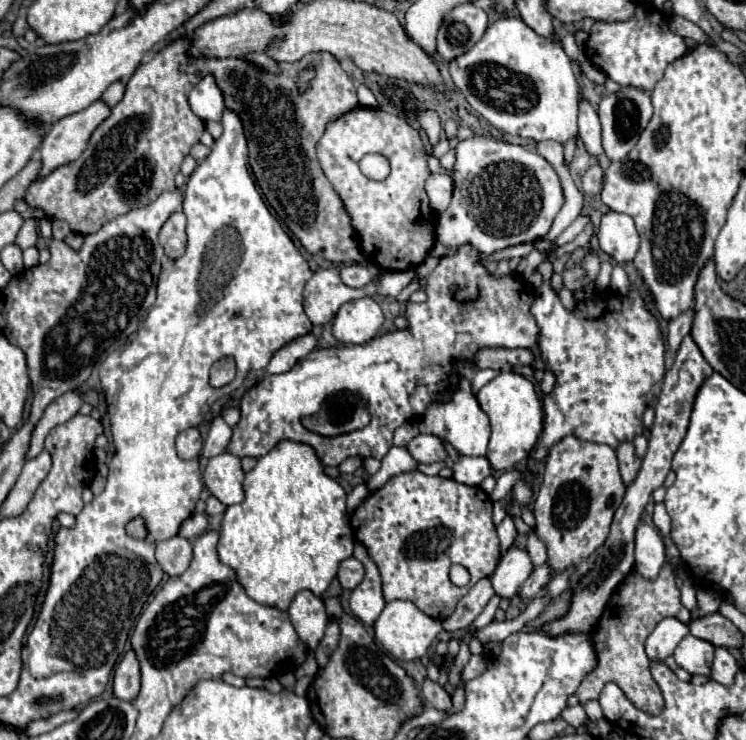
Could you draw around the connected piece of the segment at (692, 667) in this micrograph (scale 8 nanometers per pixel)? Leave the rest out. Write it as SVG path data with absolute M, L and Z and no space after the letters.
M688 635L674 649L674 659L690 675L710 677L710 667L712 667L712 661L714 661L714 649L716 647L710 641Z

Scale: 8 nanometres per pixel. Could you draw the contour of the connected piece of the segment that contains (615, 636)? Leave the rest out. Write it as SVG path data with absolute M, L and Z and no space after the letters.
M664 565L656 581L644 581L636 571L628 573L626 579L618 585L616 593L612 595L608 609L604 611L602 619L594 625L590 631L590 637L596 647L598 665L596 669L580 683L576 697L580 705L584 705L590 699L598 699L602 687L606 683L616 683L624 695L638 707L640 711L648 715L660 715L664 709L664 697L660 693L660 687L650 675L648 657L644 651L644 643L652 629L664 619L664 617L676 617L684 623L690 621L690 611L680 601L680 589L674 581L674 571L670 565Z

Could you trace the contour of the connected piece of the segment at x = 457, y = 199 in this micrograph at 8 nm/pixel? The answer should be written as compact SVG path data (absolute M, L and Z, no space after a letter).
M474 135L464 139L456 147L454 163L454 197L450 207L440 215L438 239L446 247L458 247L462 243L472 243L480 253L494 253L520 243L534 243L548 235L550 225L564 203L560 179L552 165L532 149L522 145L512 145L506 141L496 141L492 137Z

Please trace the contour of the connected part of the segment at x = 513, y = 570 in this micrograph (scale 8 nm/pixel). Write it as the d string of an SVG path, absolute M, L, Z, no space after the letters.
M510 549L496 565L496 571L490 575L494 591L500 597L514 597L522 583L534 571L528 549Z

